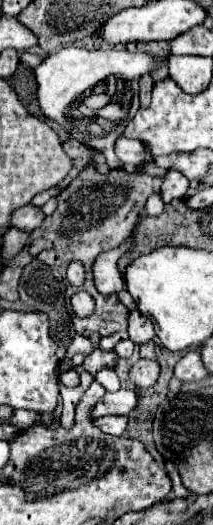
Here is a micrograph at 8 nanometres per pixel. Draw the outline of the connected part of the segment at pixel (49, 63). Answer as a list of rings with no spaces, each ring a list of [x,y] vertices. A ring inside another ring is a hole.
[[[76,46],[62,48],[56,54],[50,54],[36,70],[36,82],[38,82],[38,102],[50,120],[56,122],[66,122],[66,118],[60,118],[60,110],[70,110],[72,106],[72,96],[76,86],[88,86],[88,80],[106,80],[108,76],[124,78],[132,86],[138,84],[138,80],[144,74],[152,74],[152,70],[158,68],[160,58],[152,56],[148,52],[128,52],[128,50],[82,50]]]

